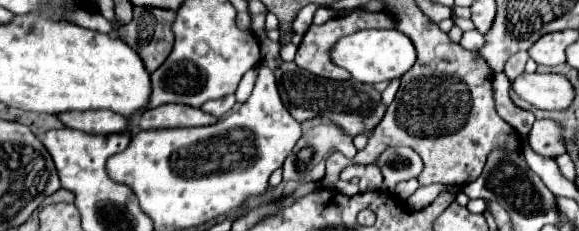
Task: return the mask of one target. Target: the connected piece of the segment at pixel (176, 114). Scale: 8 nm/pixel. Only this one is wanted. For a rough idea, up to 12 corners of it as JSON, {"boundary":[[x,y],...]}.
{"boundary":[[163,104],[143,112],[137,126],[209,126],[217,118],[199,108]]}

